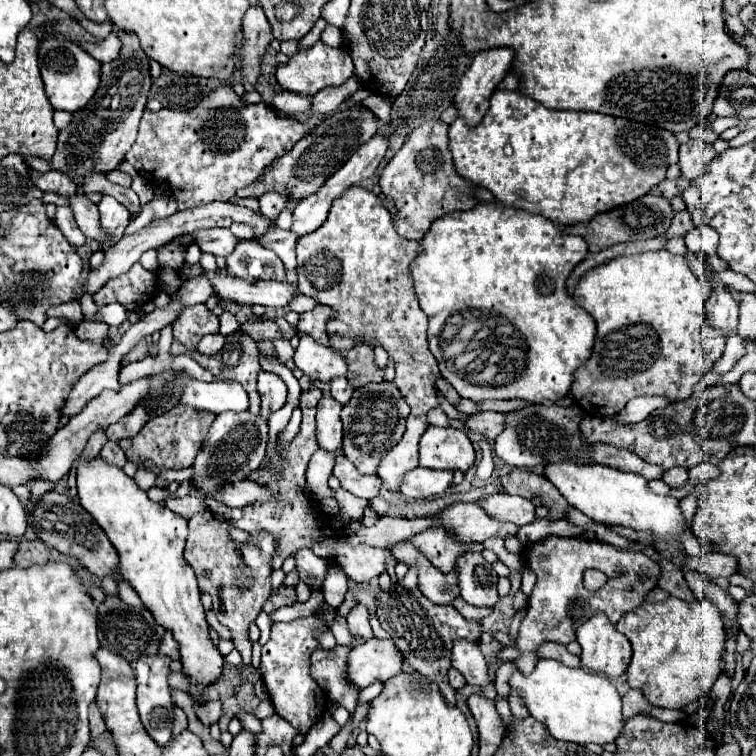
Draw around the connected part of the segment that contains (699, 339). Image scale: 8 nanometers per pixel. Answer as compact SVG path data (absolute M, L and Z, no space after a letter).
M667 249L621 255L601 263L589 269L575 283L573 293L575 301L597 323L593 355L587 365L575 373L575 385L571 387L577 403L591 415L613 417L627 405L629 399L637 395L665 395L673 401L687 399L699 379L723 355L725 335L723 331L711 327L705 319L705 303L711 293L711 285L693 275L685 257L673 255Z

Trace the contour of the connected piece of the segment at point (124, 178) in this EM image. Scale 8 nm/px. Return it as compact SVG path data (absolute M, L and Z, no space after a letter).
M113 169L113 171L105 173L105 177L107 177L111 183L123 185L123 187L129 187L129 185L131 185L131 177L129 177L127 173L123 173L123 171L117 171L117 169Z

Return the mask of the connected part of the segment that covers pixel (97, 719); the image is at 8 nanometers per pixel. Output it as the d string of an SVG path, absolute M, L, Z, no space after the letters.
M91 703L91 707L89 707L89 725L91 725L91 737L99 737L101 733L107 731L105 721L103 721L103 717L99 715L95 703Z

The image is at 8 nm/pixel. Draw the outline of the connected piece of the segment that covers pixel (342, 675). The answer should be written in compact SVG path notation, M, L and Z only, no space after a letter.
M337 645L331 651L319 647L319 653L311 657L311 673L315 673L315 679L319 681L319 685L325 687L331 699L335 699L349 713L353 713L361 689L353 685L347 677L349 651L351 647L343 647L343 645Z

